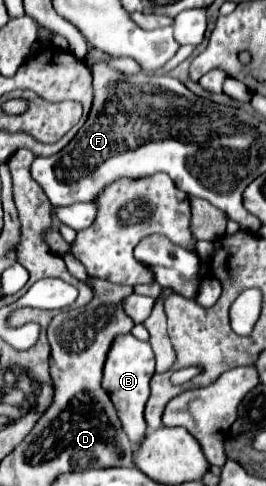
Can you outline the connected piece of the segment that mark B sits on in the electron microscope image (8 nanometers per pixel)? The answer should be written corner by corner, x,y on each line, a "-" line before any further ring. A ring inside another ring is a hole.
125,333
123,337
115,337
109,353
107,353
107,361
103,367
103,389
107,391
107,395
111,397
119,421
127,433
127,437
133,441
133,445
137,445
143,435
145,435
145,419
143,419
143,407
145,401
149,397
149,381
155,373
155,357
151,351
151,345
147,341
139,341
135,339
131,333

